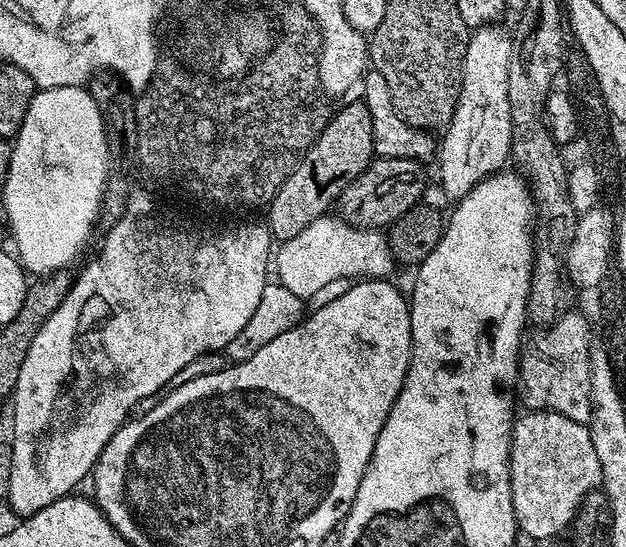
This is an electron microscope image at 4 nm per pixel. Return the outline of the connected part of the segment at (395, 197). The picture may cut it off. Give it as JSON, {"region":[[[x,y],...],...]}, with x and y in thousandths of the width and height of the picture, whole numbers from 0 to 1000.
{"region":[[[596,289],[586,309],[573,320],[543,355],[540,366],[542,399],[564,415],[589,419],[618,419],[628,404],[642,397],[657,378],[673,369],[671,355],[677,349],[677,313],[661,291],[609,291]]]}

